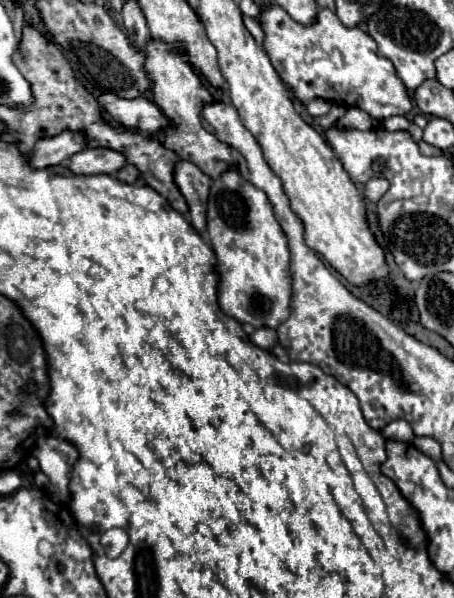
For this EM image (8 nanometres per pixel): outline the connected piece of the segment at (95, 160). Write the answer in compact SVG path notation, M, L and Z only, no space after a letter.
M86 148L70 158L74 174L116 174L126 164L126 158L110 148Z

